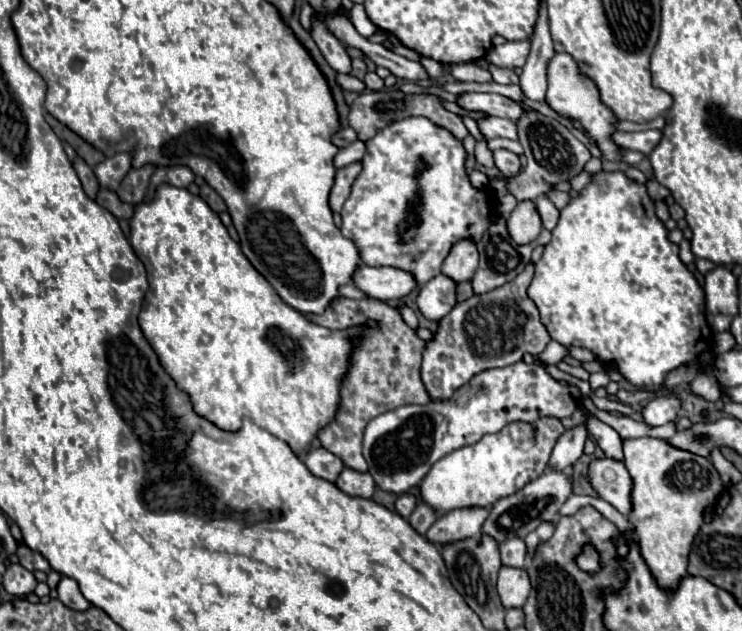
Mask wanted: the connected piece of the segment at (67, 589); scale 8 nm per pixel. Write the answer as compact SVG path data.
M71 577L61 579L61 583L57 585L57 593L61 603L65 603L67 607L73 607L73 611L87 611L91 607L91 603L81 595L77 581L73 581Z

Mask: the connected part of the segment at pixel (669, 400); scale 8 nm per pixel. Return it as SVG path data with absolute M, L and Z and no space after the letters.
M673 393L659 395L653 401L649 401L643 409L643 419L649 425L665 425L677 417L681 409L681 399Z

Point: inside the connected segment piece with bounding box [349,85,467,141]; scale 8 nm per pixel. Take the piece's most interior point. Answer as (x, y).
(373, 110)

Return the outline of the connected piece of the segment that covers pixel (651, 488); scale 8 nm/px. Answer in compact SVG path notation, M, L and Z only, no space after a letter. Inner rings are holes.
M655 437L625 439L623 451L625 451L625 467L633 477L633 515L629 515L629 519L633 521L641 555L649 563L649 569L653 571L657 583L663 589L673 589L679 583L679 579L687 575L687 555L699 527L703 525L703 511L707 505L713 505L717 501L725 485L709 457L677 449L665 439L655 439Z

